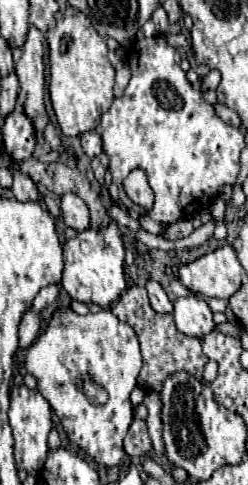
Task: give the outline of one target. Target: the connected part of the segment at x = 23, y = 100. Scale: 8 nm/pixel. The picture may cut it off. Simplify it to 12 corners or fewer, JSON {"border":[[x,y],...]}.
{"border":[[30,26],[16,62],[18,104],[38,142],[44,112],[44,32]]}

